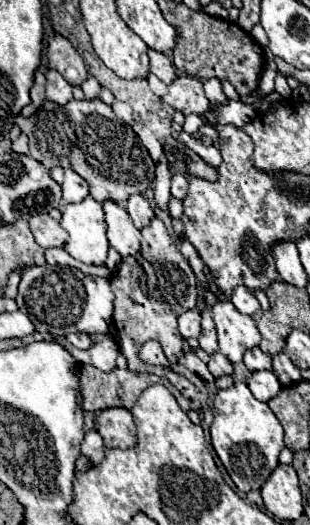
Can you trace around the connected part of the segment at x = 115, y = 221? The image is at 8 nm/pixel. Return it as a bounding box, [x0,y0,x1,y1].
[104,200,140,256]

